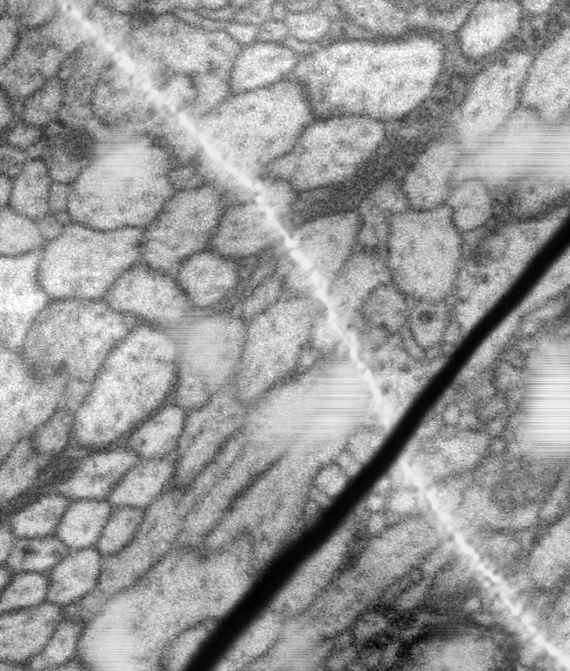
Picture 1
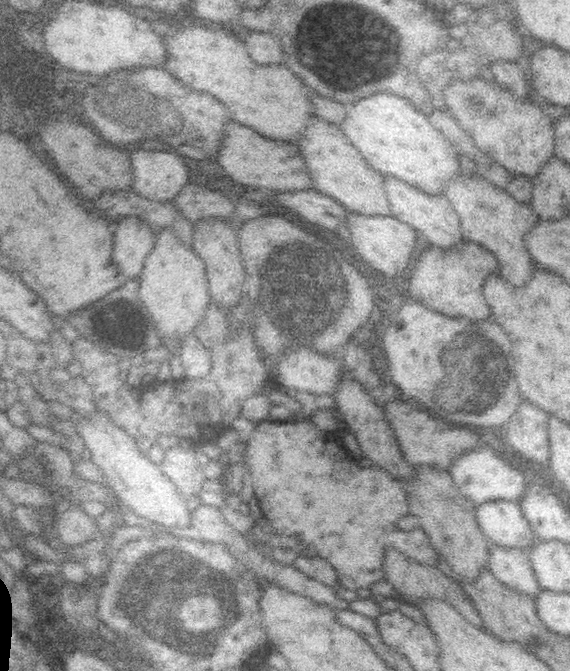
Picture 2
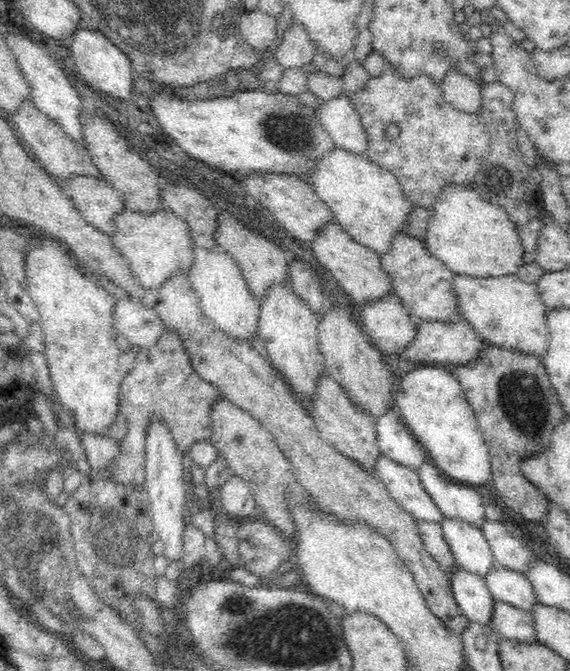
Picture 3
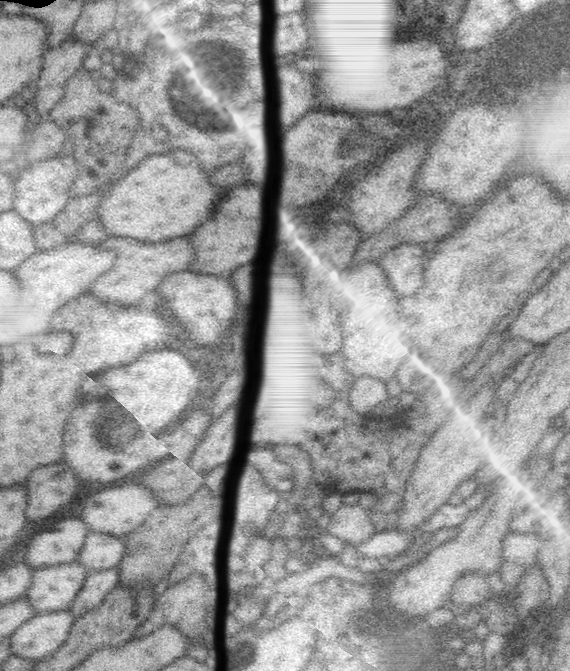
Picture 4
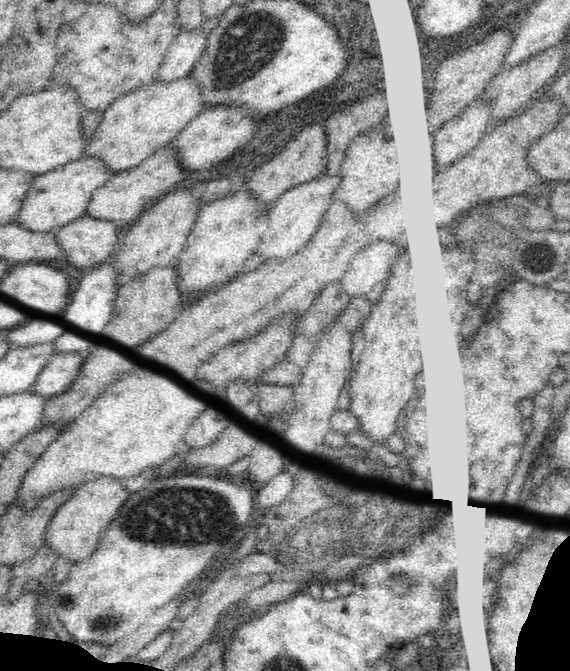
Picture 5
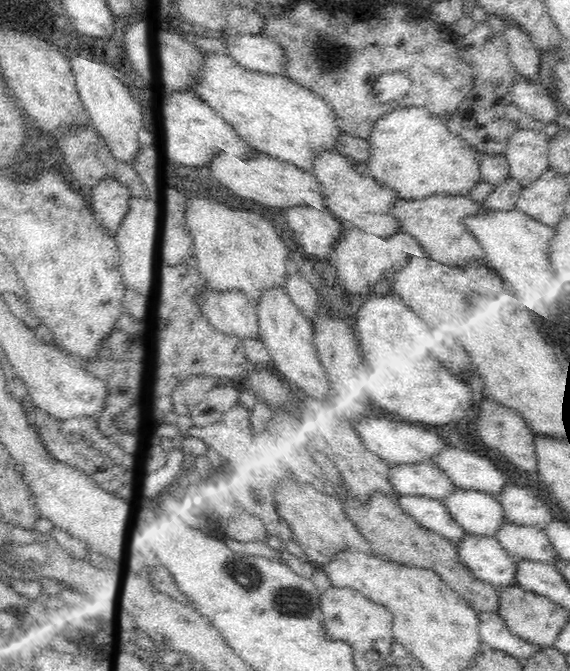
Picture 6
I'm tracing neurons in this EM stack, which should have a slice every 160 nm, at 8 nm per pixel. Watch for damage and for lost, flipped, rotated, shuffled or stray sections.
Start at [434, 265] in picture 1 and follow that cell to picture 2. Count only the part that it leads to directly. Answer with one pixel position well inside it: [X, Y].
[171, 282]

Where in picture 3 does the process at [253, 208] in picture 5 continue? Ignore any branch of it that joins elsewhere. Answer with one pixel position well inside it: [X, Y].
[289, 327]

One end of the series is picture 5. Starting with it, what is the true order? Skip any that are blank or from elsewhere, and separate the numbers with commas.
5, 3, 1, 6, 4, 2

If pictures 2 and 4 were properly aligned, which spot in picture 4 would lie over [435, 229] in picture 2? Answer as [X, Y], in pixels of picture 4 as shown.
[155, 270]

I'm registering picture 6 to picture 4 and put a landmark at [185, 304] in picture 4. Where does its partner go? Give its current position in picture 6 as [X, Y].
[361, 244]

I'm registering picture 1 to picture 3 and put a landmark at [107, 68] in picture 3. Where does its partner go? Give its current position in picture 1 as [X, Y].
[463, 38]

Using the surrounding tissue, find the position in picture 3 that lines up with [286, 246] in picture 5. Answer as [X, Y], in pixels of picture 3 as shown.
[219, 299]

